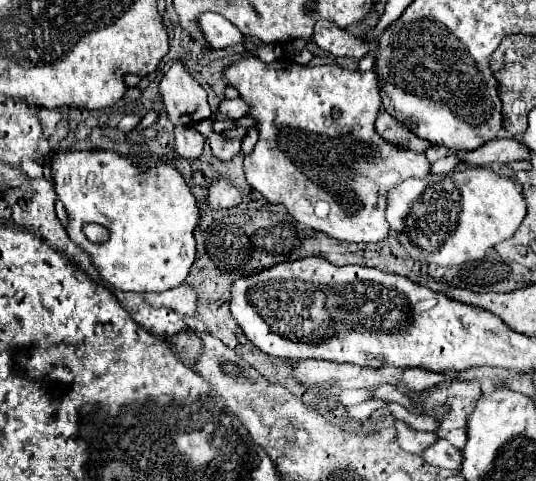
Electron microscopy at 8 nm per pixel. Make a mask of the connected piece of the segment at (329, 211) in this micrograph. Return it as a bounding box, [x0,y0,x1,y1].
[225,55,431,243]

